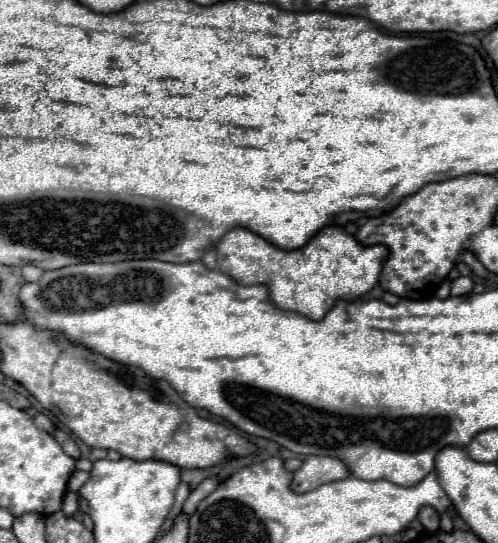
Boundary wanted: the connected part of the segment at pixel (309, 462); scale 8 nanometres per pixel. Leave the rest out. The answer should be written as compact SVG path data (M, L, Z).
M309 456L303 466L295 472L291 488L295 492L307 492L321 484L343 480L349 476L349 468L339 458L331 456Z

